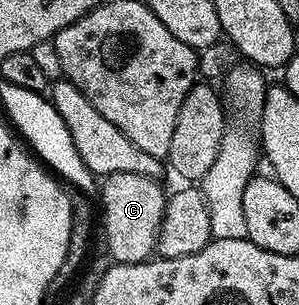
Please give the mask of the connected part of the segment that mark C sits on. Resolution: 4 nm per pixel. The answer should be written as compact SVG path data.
M113 174L104 176L97 193L97 204L103 207L103 236L107 239L107 252L116 264L139 264L142 260L152 259L159 243L159 227L163 221L163 211L167 205L167 196L159 185L158 179L141 174Z

